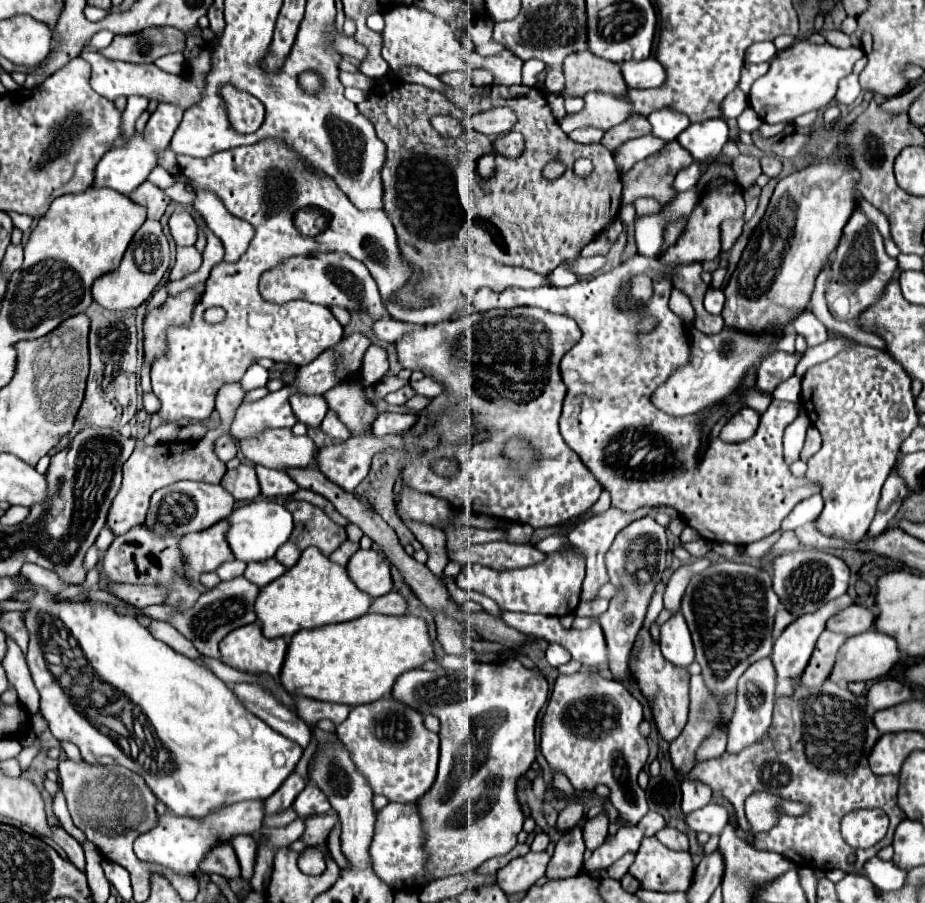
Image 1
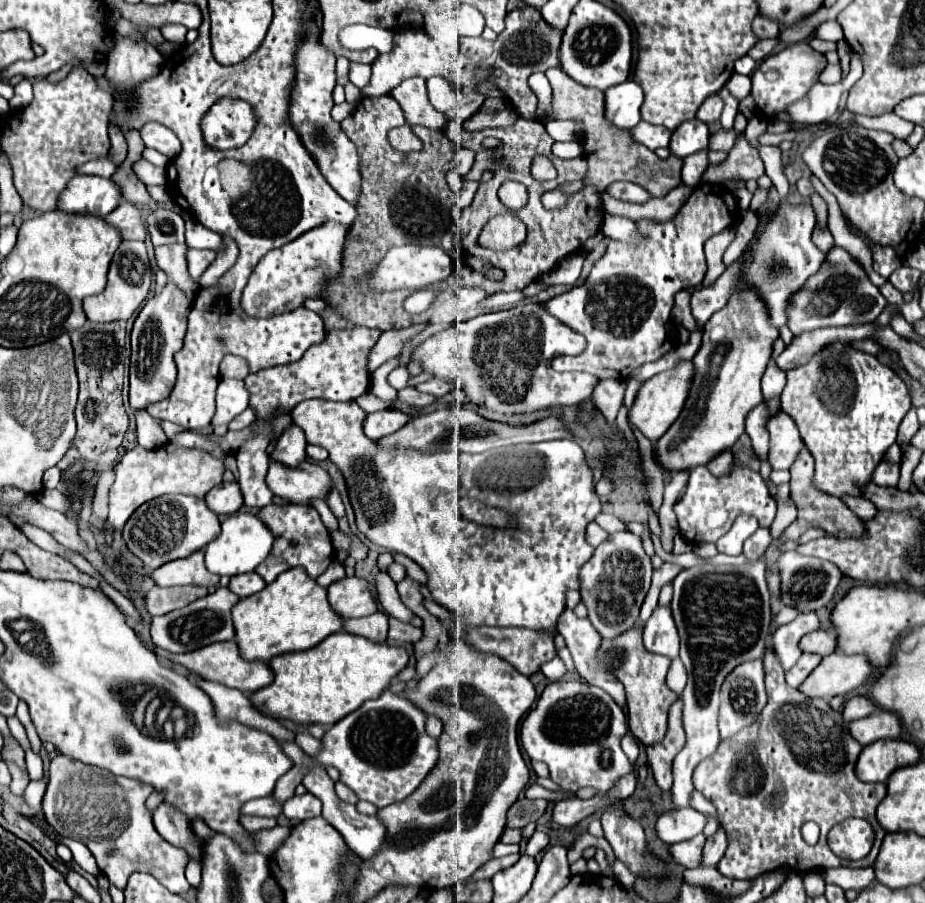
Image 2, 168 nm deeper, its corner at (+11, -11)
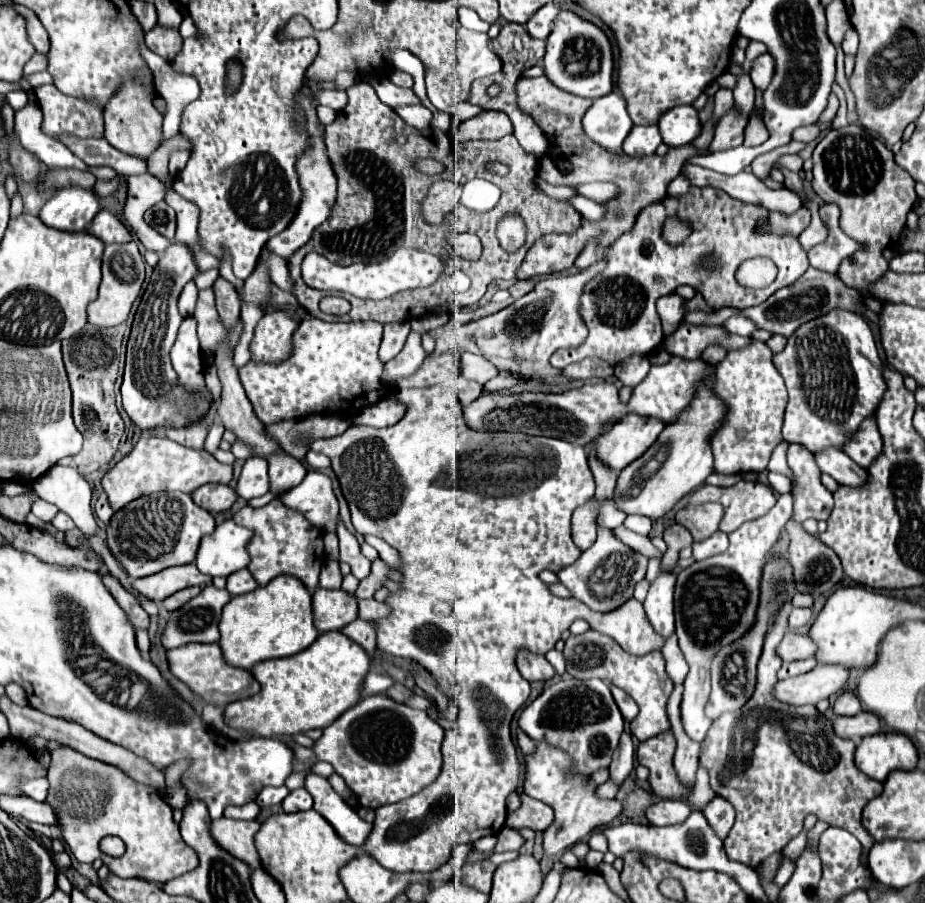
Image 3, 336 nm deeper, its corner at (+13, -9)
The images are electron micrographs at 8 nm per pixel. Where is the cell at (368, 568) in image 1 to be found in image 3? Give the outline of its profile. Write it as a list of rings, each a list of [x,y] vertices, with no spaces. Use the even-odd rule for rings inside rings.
[[[316,588],[316,592],[312,594],[312,614],[316,630],[320,634],[340,630],[356,620],[358,616],[356,598],[354,594],[348,594],[344,590]]]

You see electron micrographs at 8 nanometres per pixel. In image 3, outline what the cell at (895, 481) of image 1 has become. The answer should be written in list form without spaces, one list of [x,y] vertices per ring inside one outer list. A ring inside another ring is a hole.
[[[866,418],[866,422],[862,422],[862,430],[858,430],[858,434],[854,434],[854,438],[842,446],[842,450],[862,468],[868,468],[872,464],[872,460],[880,454],[880,448],[882,436],[876,428],[876,418]]]

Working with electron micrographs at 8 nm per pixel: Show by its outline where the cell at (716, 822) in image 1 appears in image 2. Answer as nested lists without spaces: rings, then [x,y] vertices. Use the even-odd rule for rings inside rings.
[[[684,808],[662,814],[656,822],[656,832],[660,840],[664,840],[666,844],[676,844],[702,834],[704,826],[706,826],[704,814],[696,812],[694,808]]]

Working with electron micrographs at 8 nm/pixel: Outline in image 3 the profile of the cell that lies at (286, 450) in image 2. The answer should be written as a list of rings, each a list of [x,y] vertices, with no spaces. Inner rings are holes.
[[[274,454],[270,456],[270,492],[274,496],[284,494],[286,490],[298,486],[304,476],[306,476],[306,468],[302,466],[300,460],[292,458],[290,454]]]

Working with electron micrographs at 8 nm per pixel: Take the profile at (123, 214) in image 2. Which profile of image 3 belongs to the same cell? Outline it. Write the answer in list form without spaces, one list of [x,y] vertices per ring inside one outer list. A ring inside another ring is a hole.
[[[100,210],[98,218],[94,218],[94,222],[88,226],[86,232],[100,238],[104,244],[132,240],[132,234],[126,230],[126,226],[108,210]]]

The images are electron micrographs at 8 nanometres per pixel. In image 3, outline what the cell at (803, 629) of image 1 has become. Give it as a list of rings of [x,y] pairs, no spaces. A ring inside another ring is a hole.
[[[792,608],[790,616],[788,616],[788,622],[790,622],[790,628],[798,628],[798,626],[808,624],[810,618],[812,618],[810,608]]]

